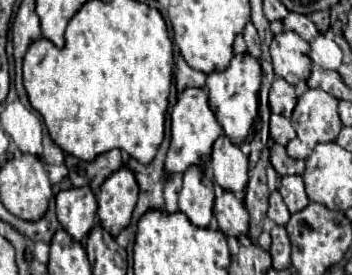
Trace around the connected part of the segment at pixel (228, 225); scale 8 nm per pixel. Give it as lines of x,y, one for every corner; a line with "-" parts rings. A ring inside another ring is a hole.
224,191
214,205
214,215
218,221
218,229
226,237
240,237
248,235
248,213
242,201
234,197
234,193

